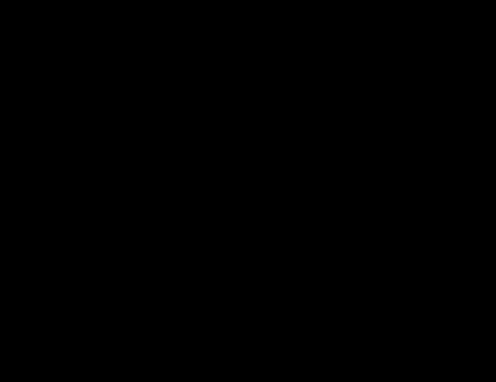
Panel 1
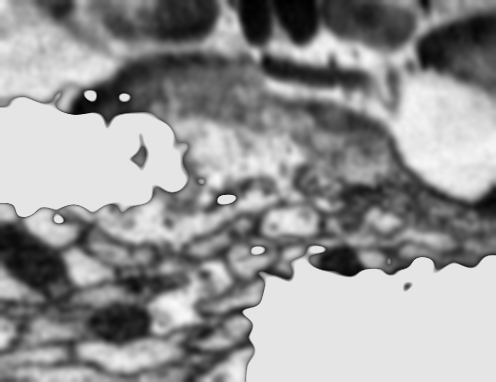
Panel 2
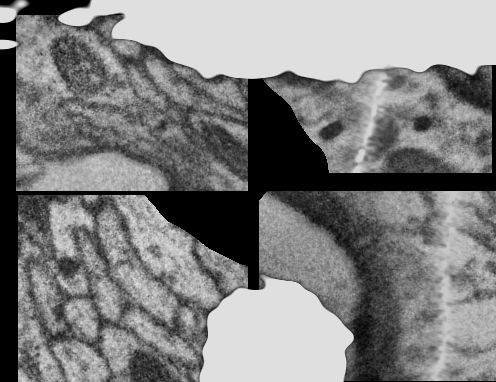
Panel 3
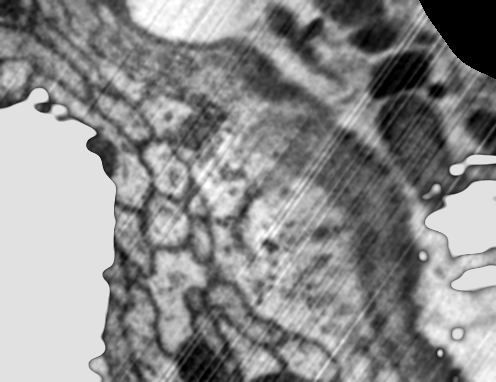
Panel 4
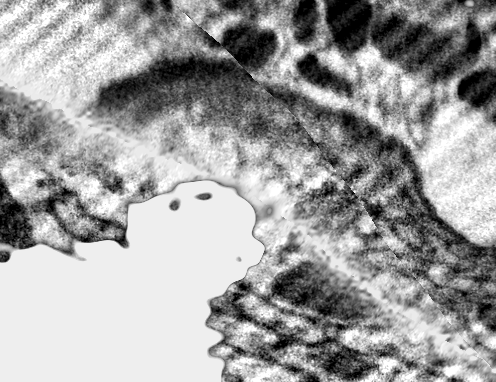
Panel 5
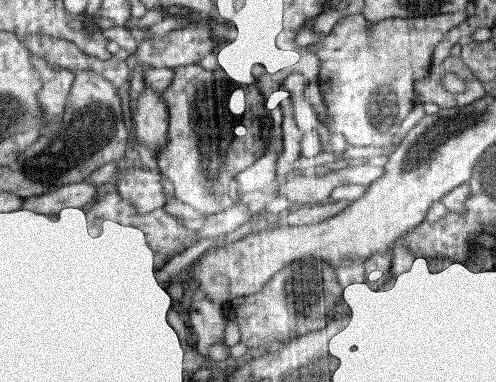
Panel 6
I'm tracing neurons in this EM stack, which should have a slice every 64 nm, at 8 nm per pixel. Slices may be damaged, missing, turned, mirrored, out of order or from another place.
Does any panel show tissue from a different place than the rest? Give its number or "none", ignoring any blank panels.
6

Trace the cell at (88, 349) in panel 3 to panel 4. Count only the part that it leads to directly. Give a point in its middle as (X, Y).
(170, 175)

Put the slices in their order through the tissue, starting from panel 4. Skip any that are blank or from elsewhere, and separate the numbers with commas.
4, 2, 5, 3

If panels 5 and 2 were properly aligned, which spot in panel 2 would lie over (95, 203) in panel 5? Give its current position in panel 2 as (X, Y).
(114, 228)

